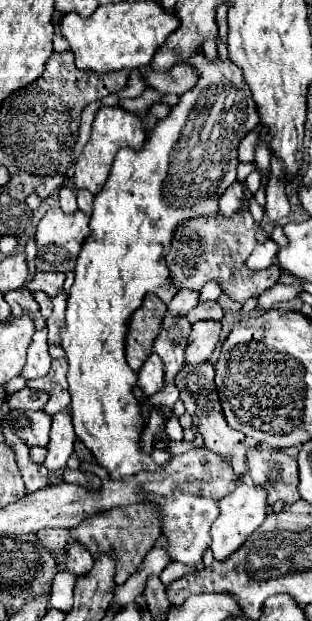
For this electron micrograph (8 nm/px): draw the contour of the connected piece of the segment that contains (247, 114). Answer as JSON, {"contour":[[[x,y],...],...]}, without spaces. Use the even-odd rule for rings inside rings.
{"contour":[[[194,51],[190,57],[178,55],[178,63],[188,65],[196,75],[196,85],[180,95],[176,107],[170,109],[168,117],[156,121],[154,129],[146,135],[144,147],[134,151],[124,147],[118,151],[110,177],[104,189],[94,199],[94,213],[90,217],[92,235],[86,239],[74,269],[74,285],[68,295],[66,307],[66,329],[62,347],[68,359],[68,385],[72,395],[72,421],[74,431],[82,443],[92,451],[98,465],[106,467],[112,479],[128,477],[138,471],[158,471],[160,467],[150,455],[140,453],[138,439],[142,433],[140,405],[132,395],[138,375],[128,367],[124,359],[124,337],[130,315],[140,307],[146,293],[158,295],[166,305],[178,293],[172,273],[164,261],[164,253],[172,247],[174,231],[190,219],[198,217],[220,217],[220,197],[236,181],[238,169],[238,145],[240,141],[260,125],[260,115],[252,99],[252,91],[244,81],[238,65],[230,59],[222,61],[220,55],[208,59],[204,51]]]}

